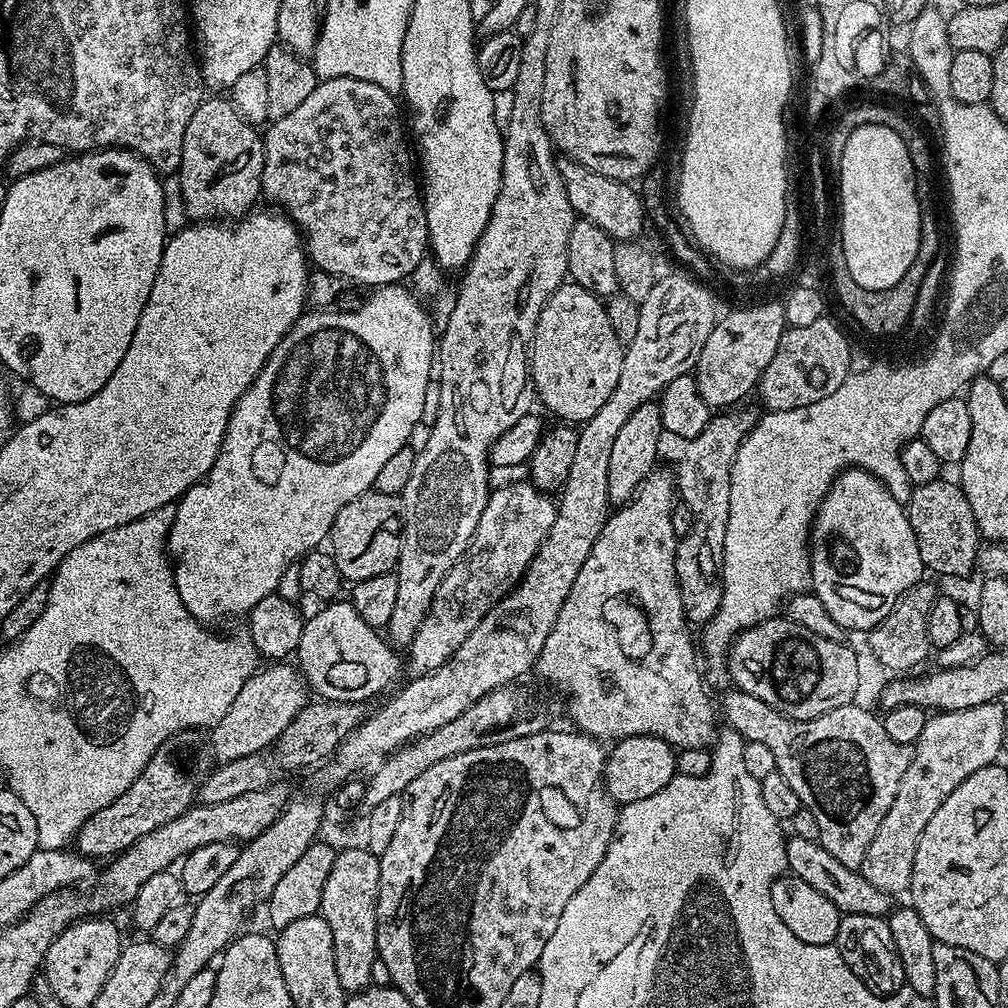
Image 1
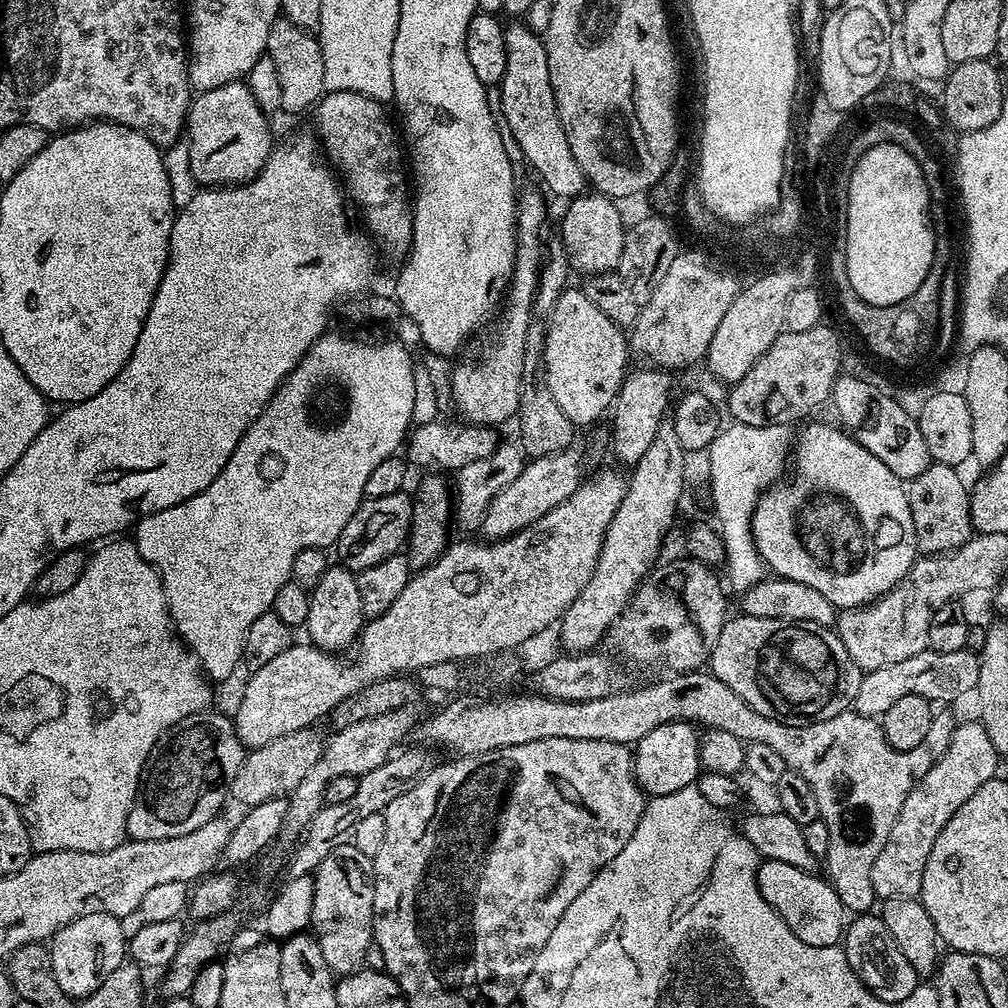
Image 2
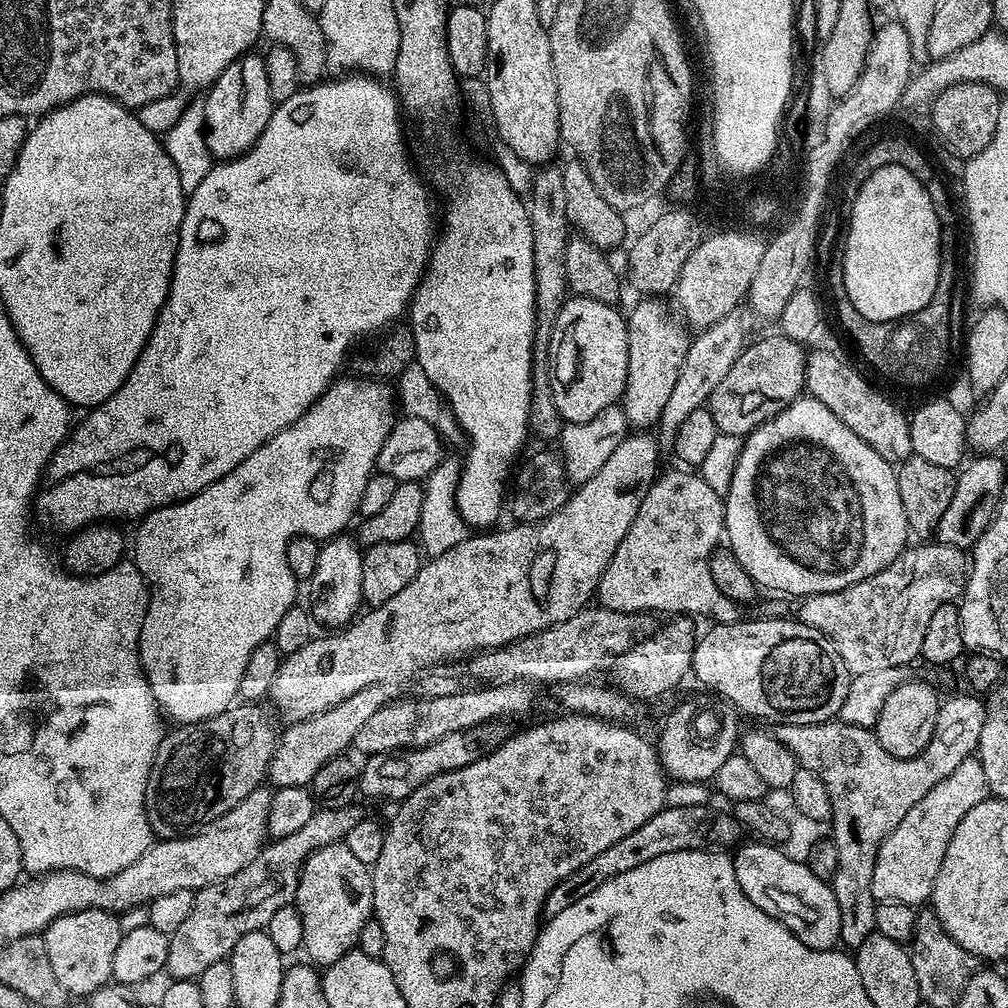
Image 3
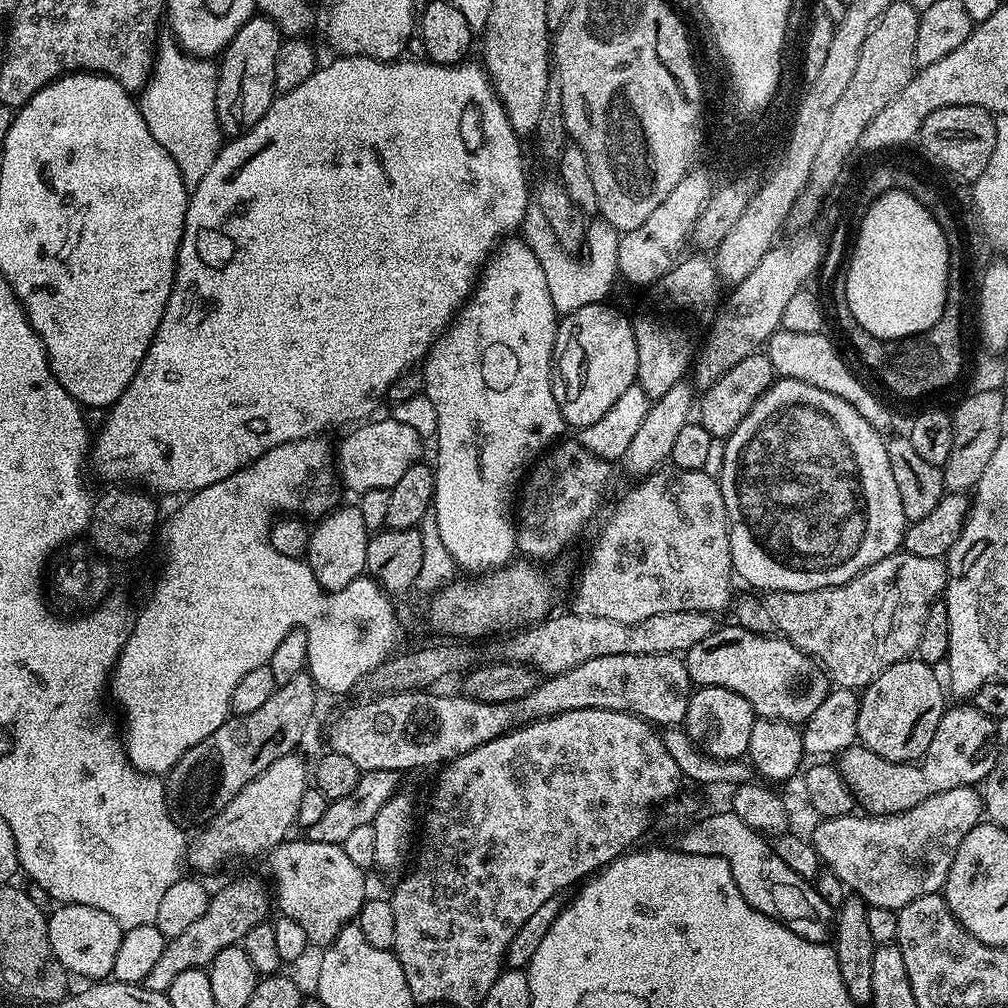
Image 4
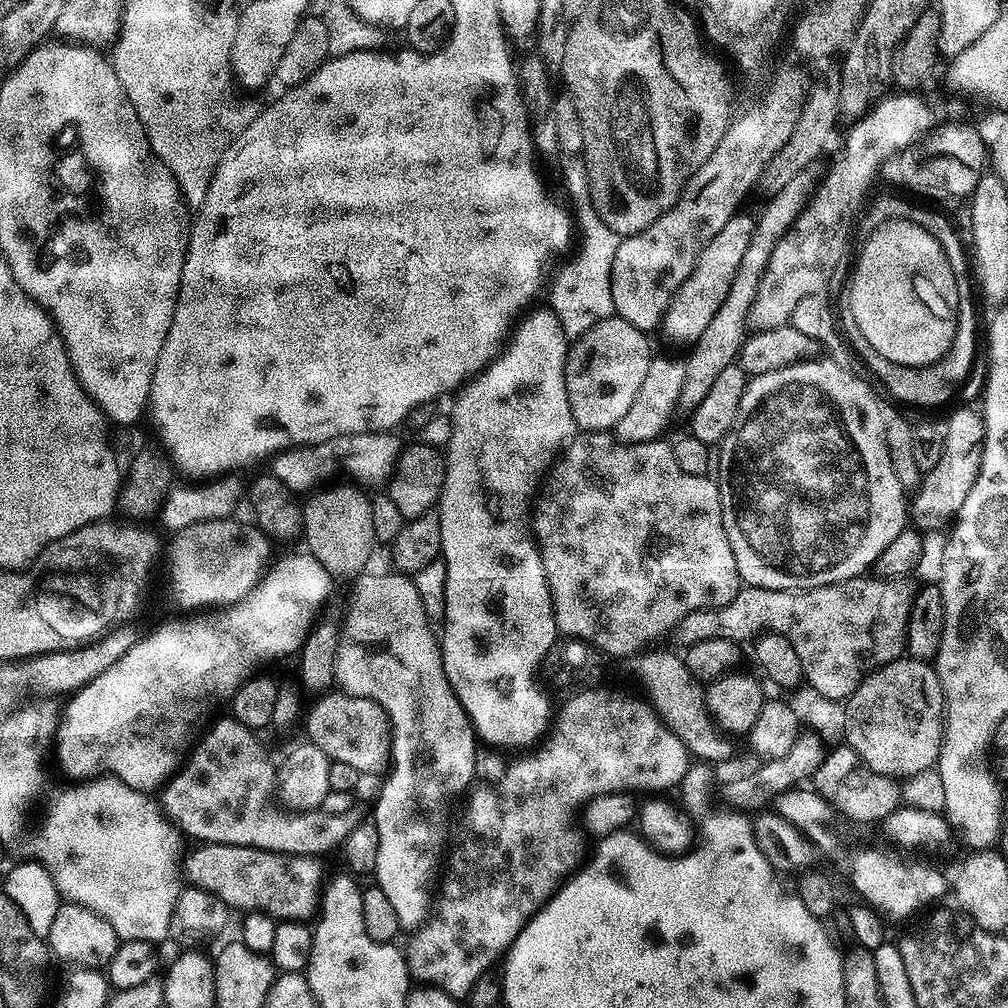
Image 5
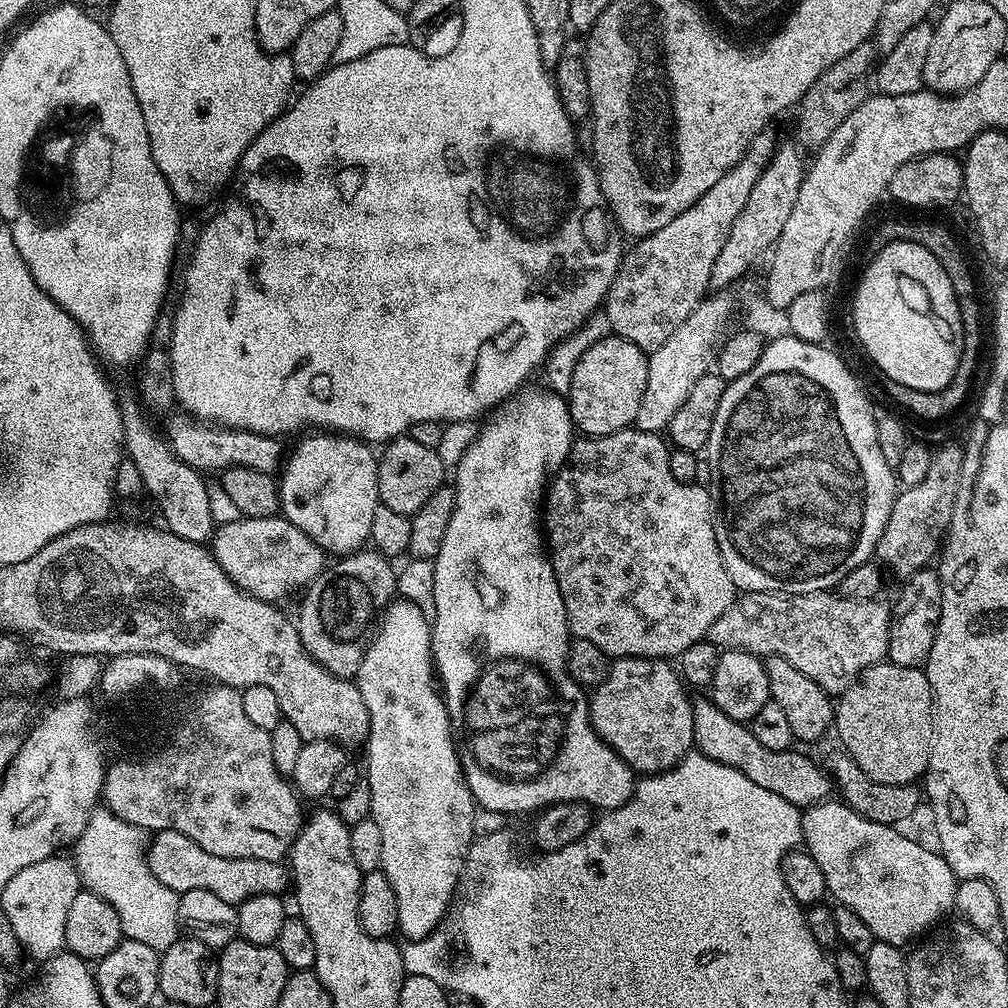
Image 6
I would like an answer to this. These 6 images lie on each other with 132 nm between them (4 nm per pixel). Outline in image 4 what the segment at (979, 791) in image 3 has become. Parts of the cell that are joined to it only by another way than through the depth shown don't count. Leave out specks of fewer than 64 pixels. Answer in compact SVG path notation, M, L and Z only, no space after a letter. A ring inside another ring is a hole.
M975 787L955 788L934 794L926 798L926 802L918 802L918 806L893 816L849 814L823 817L810 837L810 843L827 871L833 872L843 882L845 889L851 890L873 908L898 910L914 902L914 898L922 898L922 894L934 894L943 889L954 854L958 854L958 846L962 846L962 838L966 838L966 834L981 823L983 812L984 802Z

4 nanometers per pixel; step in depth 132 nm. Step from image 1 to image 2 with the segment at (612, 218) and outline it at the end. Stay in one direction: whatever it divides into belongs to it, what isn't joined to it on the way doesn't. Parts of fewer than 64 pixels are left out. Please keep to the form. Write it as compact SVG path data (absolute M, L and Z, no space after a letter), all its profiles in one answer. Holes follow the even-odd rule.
M512 22L512 25L509 23L504 29L504 38L506 74L498 85L498 112L511 143L520 147L521 154L528 159L554 195L564 196L563 198L584 195L589 187L588 179L584 177L582 166L578 166L578 158L574 158L574 153L570 150L570 142L566 142L566 130L562 130L562 122L556 113L556 99L550 86L543 39L537 33L531 32L524 22Z

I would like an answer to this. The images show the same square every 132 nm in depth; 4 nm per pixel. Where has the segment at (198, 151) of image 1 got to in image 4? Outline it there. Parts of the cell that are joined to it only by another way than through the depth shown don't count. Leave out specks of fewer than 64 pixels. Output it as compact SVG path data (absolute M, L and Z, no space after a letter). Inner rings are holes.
M253 14L240 27L238 34L224 49L218 60L218 75L216 77L216 113L220 123L221 133L225 137L235 138L249 132L270 110L278 93L274 82L274 62L278 54L278 46L282 33L276 23L267 20L262 15Z

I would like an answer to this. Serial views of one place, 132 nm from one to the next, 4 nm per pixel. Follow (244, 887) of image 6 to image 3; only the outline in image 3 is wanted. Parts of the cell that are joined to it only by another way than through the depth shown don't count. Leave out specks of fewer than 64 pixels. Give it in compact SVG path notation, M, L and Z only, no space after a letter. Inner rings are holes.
M344 843L331 844L330 846L322 846L322 850L311 852L306 858L306 862L300 871L300 881L298 882L298 890L296 891L296 898L294 907L300 911L302 918L302 938L304 939L302 948L306 953L308 951L307 959L316 966L327 966L338 962L338 958L342 958L347 952L353 951L359 945L359 935L362 934L362 926L366 926L366 922L373 919L374 913L372 910L372 903L374 902L374 886L372 885L372 868L369 865L363 864L358 858L354 858L354 853L347 848Z

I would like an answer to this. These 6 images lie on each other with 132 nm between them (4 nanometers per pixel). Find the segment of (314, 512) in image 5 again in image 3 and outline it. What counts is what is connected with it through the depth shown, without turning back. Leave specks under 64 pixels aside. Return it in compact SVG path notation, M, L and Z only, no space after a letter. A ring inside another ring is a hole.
M336 536L333 540L324 540L318 554L318 566L314 566L314 574L310 581L312 587L312 604L310 611L317 625L325 624L325 629L340 630L352 623L356 608L363 601L362 594L362 562L363 551L357 541L348 536Z

